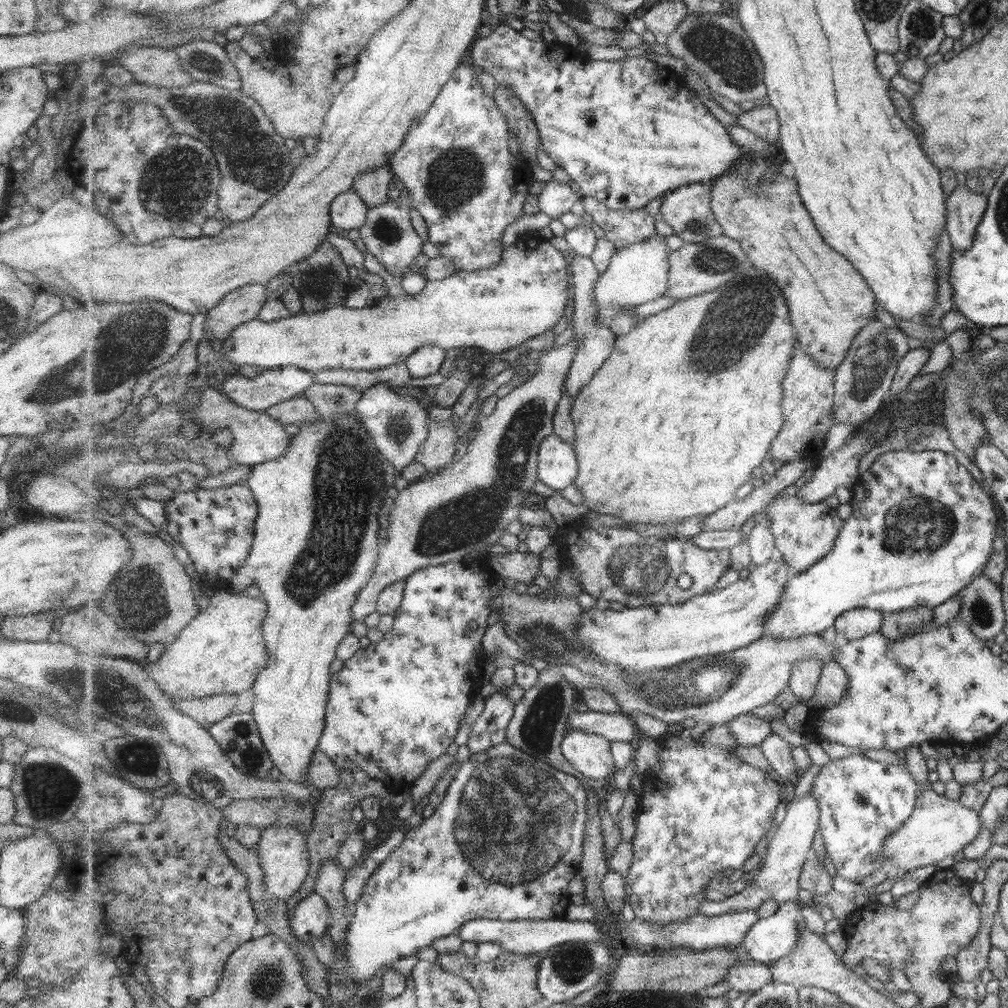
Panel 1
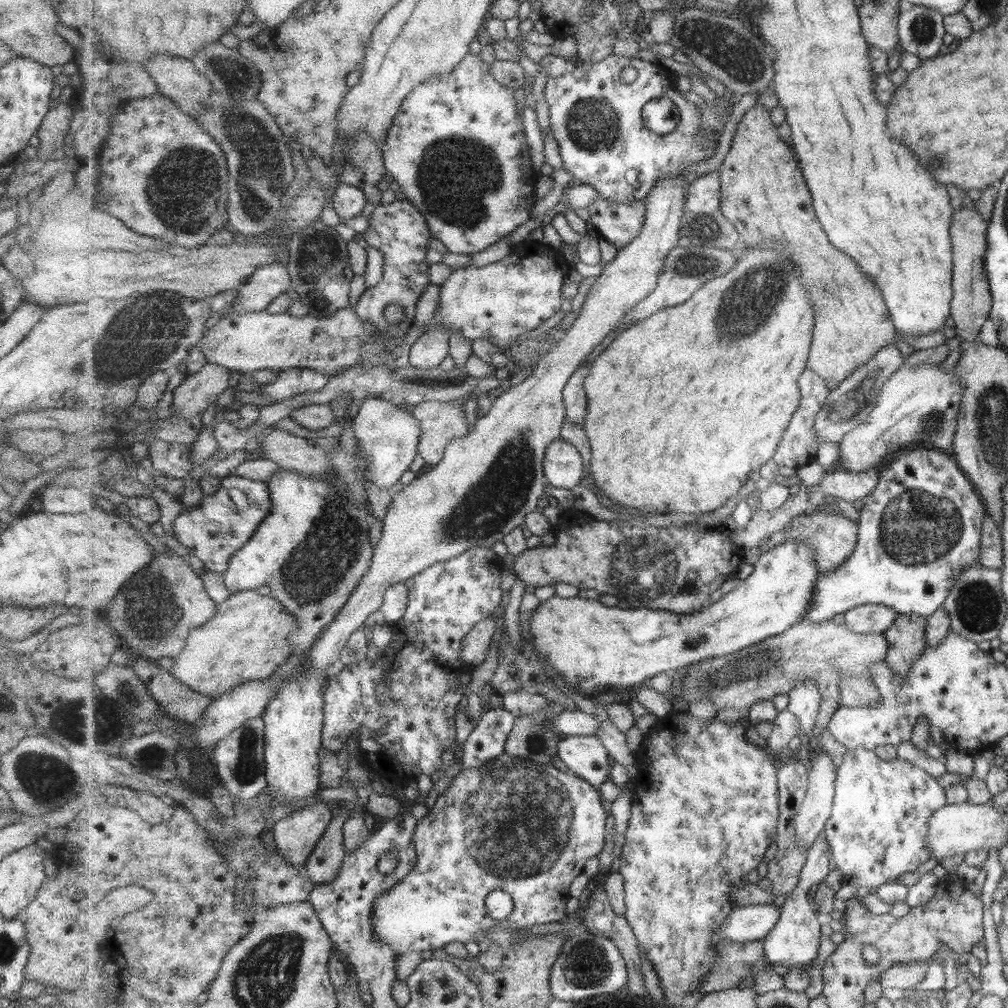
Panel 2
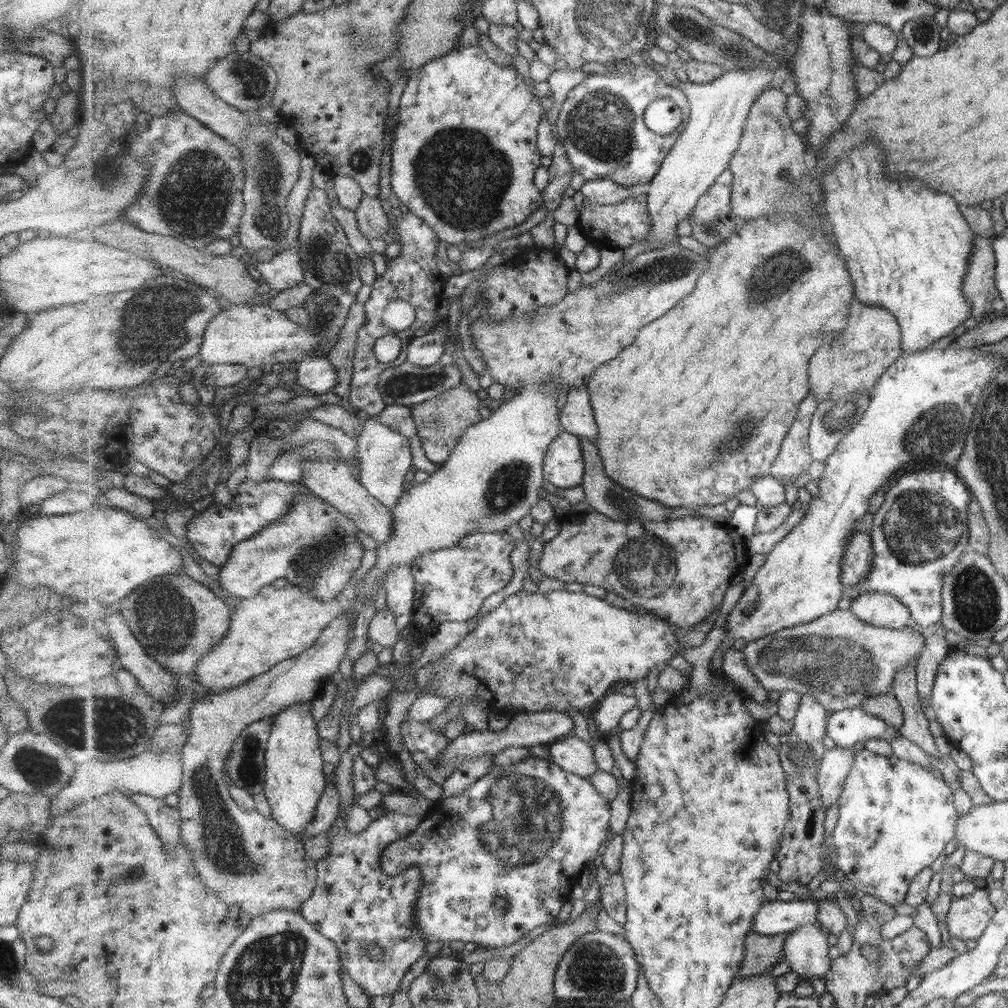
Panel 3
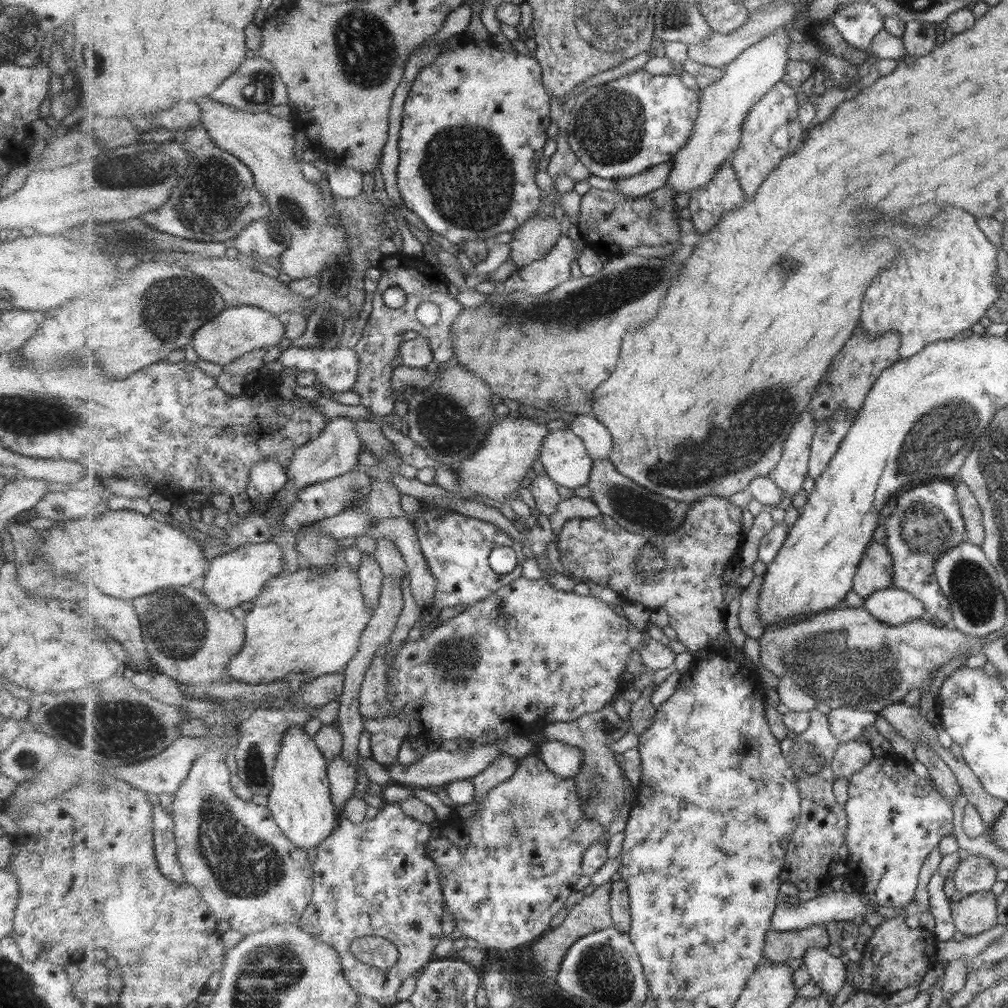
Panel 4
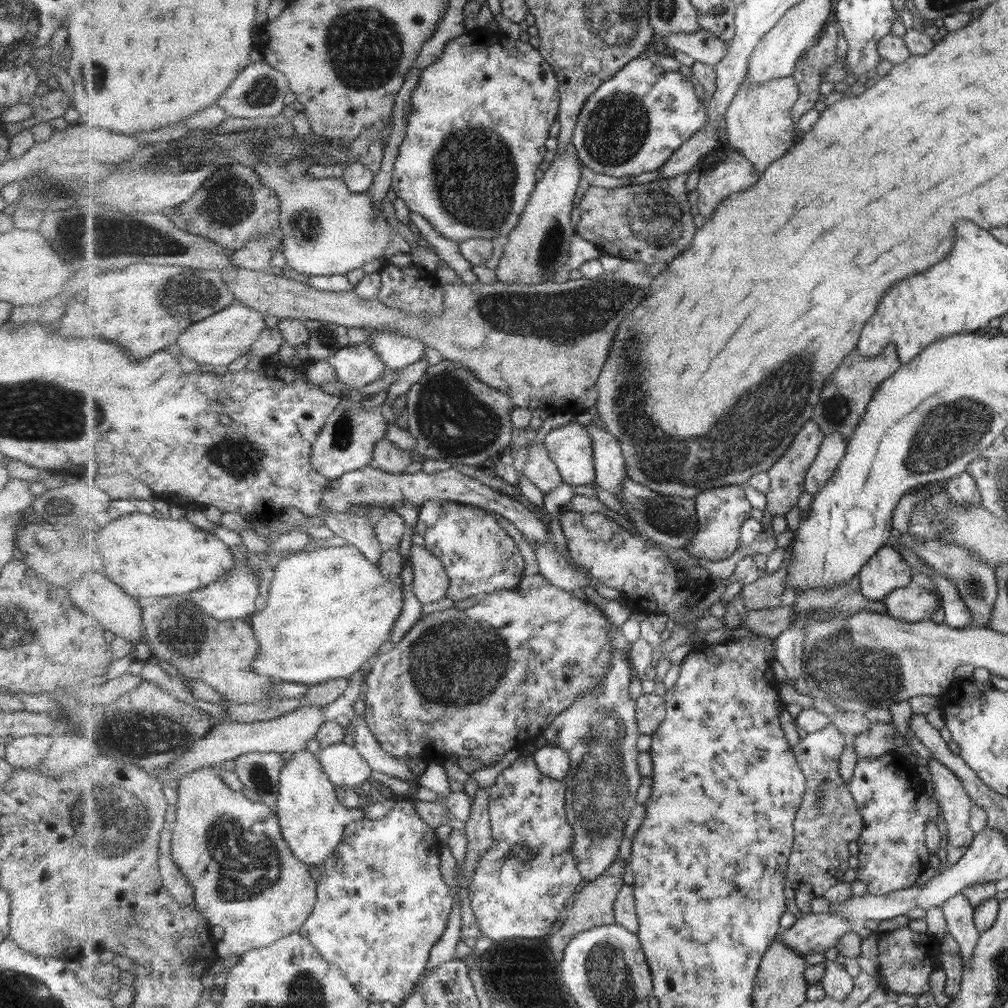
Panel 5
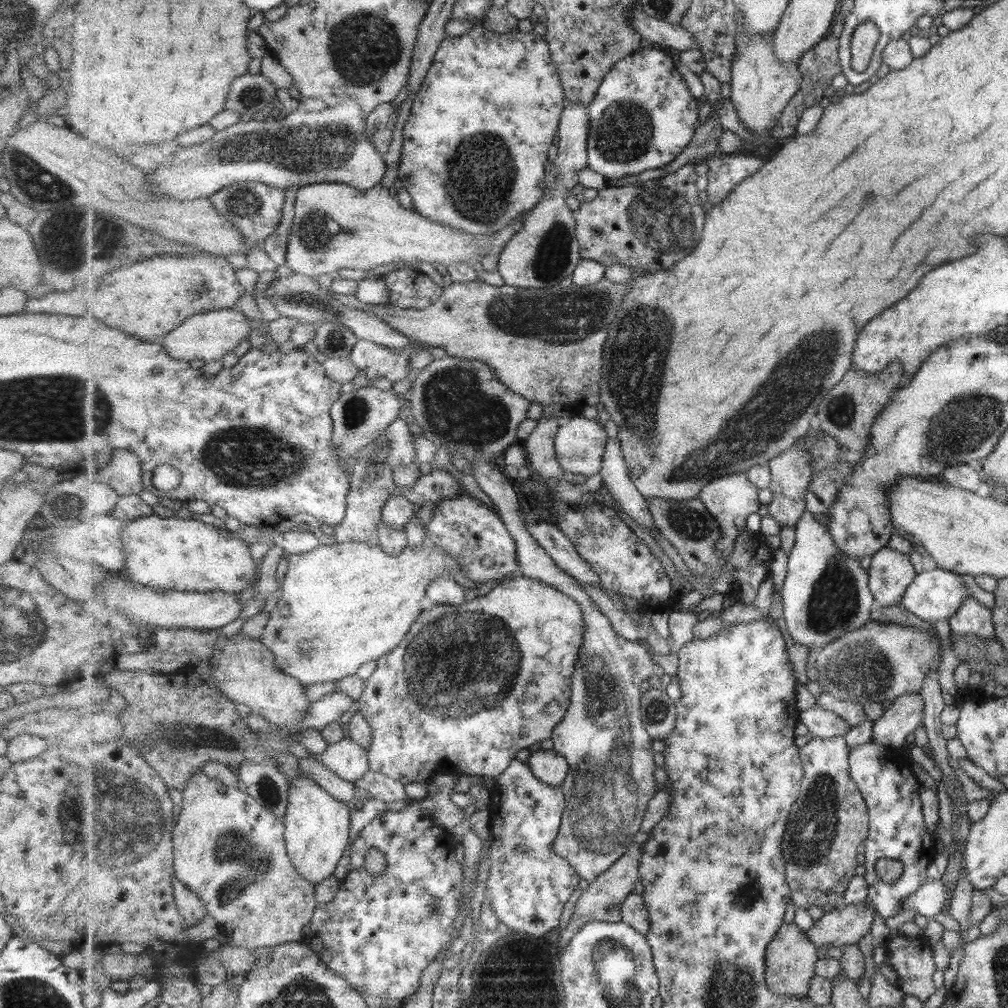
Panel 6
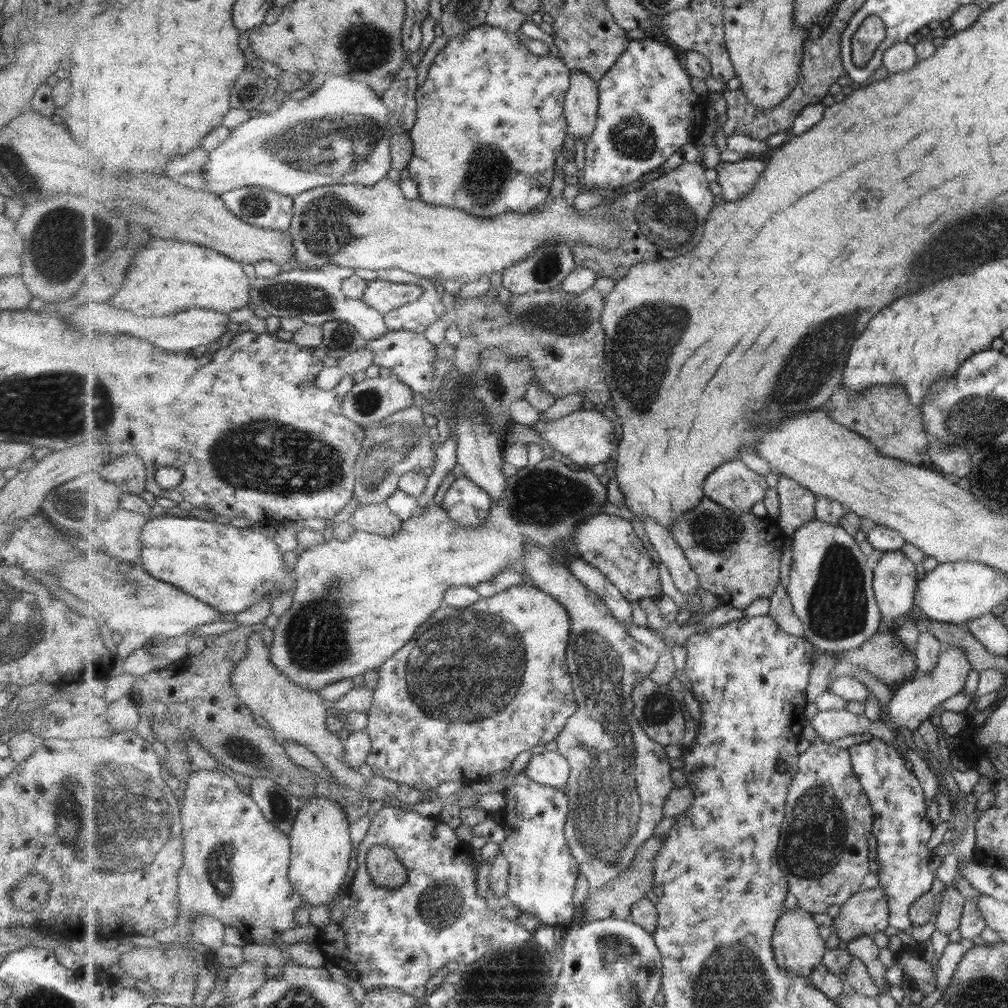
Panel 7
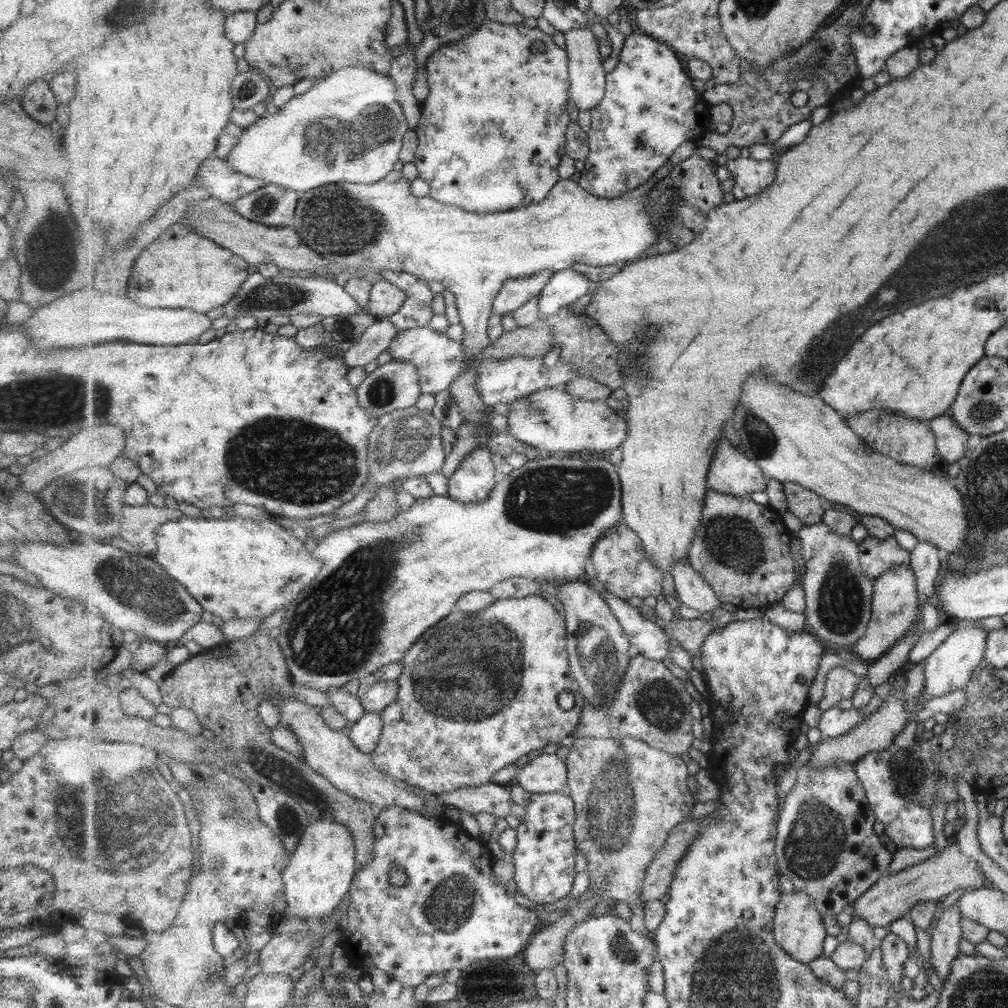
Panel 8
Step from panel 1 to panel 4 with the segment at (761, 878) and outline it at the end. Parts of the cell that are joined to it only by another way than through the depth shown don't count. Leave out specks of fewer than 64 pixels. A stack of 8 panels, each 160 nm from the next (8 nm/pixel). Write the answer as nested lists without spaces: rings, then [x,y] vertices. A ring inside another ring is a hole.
[[[862,739],[842,742],[832,762],[836,780],[850,779],[856,772],[867,766],[873,757],[873,749],[870,744]]]

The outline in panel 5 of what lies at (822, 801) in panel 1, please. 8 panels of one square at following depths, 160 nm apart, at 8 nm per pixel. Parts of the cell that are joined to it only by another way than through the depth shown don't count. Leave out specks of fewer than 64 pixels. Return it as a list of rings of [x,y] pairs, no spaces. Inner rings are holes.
[[[887,752],[877,757],[861,758],[855,767],[854,777],[849,782],[850,791],[858,803],[859,812],[865,823],[857,840],[857,878],[866,884],[867,892],[876,895],[910,888],[911,884],[916,884],[915,878],[923,872],[923,866],[927,864],[931,855],[925,845],[926,826],[927,823],[935,822],[938,808],[937,802],[933,802],[929,796],[925,796],[921,790],[913,786],[911,774],[905,774],[905,770],[895,766],[892,757],[891,752]]]

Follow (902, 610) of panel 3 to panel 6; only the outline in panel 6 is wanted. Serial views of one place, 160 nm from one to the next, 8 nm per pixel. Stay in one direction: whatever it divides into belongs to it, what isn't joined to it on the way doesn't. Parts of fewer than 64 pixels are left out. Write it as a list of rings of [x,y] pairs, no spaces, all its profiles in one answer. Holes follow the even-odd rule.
[[[936,568],[918,574],[907,586],[899,605],[919,620],[935,622],[955,616],[957,608],[969,597],[961,575]]]

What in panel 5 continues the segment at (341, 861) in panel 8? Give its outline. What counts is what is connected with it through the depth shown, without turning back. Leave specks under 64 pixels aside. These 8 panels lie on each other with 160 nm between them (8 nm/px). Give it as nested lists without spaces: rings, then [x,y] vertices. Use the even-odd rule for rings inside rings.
[[[300,750],[287,757],[285,766],[280,774],[279,798],[277,799],[278,819],[282,827],[284,838],[289,844],[293,854],[310,870],[311,865],[324,868],[326,860],[334,853],[346,833],[347,826],[364,819],[364,810],[350,808],[339,802],[336,786],[331,782],[320,758],[309,750]]]

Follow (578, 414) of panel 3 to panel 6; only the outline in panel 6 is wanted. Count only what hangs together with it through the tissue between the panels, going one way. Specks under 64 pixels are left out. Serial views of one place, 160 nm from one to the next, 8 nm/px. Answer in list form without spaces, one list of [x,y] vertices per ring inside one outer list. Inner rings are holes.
[[[608,440],[600,476],[607,491],[629,517],[645,532],[648,532],[648,528],[654,528],[660,534],[660,529],[656,528],[653,515],[649,510],[647,498],[631,480],[620,441]]]

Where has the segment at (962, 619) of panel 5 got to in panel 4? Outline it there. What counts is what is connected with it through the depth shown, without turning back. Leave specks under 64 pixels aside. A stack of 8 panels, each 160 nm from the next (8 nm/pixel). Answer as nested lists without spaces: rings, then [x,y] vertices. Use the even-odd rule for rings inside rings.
[[[931,481],[899,491],[895,497],[895,508],[884,519],[883,530],[884,547],[891,555],[893,565],[893,587],[915,596],[923,603],[923,616],[919,619],[922,622],[932,624],[935,619],[940,624],[950,625],[949,601],[939,591],[934,566],[941,553],[962,542],[964,522],[954,487],[945,481]]]

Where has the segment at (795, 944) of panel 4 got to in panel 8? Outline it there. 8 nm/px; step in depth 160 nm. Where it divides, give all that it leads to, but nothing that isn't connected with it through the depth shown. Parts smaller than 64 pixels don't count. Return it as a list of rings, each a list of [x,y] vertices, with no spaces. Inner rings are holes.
[[[951,838],[948,845],[939,850],[939,855],[928,857],[924,861],[906,867],[895,874],[883,875],[857,902],[853,904],[853,918],[860,916],[867,919],[869,924],[875,926],[888,926],[891,921],[899,917],[908,916],[910,906],[917,901],[932,900],[937,901],[941,896],[946,896],[953,892],[955,888],[976,889],[979,887],[994,888],[994,886],[985,879],[977,863],[970,857],[959,852],[956,842]]]

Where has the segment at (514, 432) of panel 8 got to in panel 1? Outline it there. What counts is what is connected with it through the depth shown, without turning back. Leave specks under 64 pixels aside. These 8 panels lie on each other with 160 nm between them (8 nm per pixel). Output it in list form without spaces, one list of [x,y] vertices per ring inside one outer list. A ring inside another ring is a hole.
[[[553,434],[539,447],[538,477],[555,490],[575,484],[579,474],[578,454],[574,445]]]

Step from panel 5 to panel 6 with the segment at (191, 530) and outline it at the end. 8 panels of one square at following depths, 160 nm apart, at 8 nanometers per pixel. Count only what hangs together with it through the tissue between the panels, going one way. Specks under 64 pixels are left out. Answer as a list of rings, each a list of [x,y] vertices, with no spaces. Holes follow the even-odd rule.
[[[152,514],[151,516],[141,517],[134,521],[128,521],[128,525],[123,529],[122,536],[123,544],[125,544],[125,546],[123,546],[125,568],[122,573],[125,574],[127,578],[131,578],[133,582],[139,582],[139,584],[143,584],[143,586],[149,586],[149,589],[180,590],[196,594],[208,593],[211,591],[227,591],[231,594],[237,593],[239,596],[244,596],[253,589],[255,578],[260,578],[262,568],[259,568],[259,575],[257,575],[257,572],[255,572],[255,570],[257,570],[257,564],[255,564],[255,560],[253,560],[253,558],[251,558],[251,554],[249,554],[249,543],[245,543],[241,538],[239,538],[237,533],[229,532],[227,529],[219,529],[211,524],[206,524],[205,522],[196,520],[195,518],[187,520],[170,514],[166,515],[166,517]]]

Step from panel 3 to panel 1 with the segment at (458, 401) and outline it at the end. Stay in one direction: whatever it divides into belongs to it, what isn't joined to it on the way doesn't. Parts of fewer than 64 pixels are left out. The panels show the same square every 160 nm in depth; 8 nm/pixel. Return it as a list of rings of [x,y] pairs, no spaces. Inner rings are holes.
[[[430,418],[430,436],[422,444],[416,461],[426,468],[428,475],[435,474],[451,463],[457,444],[453,418],[449,420]]]

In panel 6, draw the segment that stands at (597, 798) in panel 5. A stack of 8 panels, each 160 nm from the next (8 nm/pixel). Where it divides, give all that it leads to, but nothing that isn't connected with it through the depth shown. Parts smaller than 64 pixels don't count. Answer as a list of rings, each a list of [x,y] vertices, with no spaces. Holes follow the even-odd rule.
[[[478,452],[478,458],[471,461],[473,476],[483,492],[494,500],[499,516],[515,540],[517,558],[521,566],[520,574],[548,583],[549,586],[571,595],[579,604],[585,618],[586,634],[571,683],[571,704],[566,717],[555,727],[551,739],[553,748],[565,756],[571,767],[566,781],[560,786],[566,795],[567,806],[563,813],[560,833],[554,842],[554,852],[566,858],[578,874],[590,883],[609,870],[634,844],[633,836],[637,836],[637,832],[643,826],[647,805],[659,792],[659,786],[655,783],[655,768],[658,766],[655,762],[656,752],[653,752],[654,738],[642,721],[641,682],[648,680],[651,675],[662,676],[664,671],[653,660],[653,653],[648,645],[623,638],[591,595],[583,590],[582,584],[565,573],[535,540],[520,513],[520,508],[524,505],[521,494],[517,491],[515,481],[502,473],[501,465],[499,458],[486,456],[482,452]]]

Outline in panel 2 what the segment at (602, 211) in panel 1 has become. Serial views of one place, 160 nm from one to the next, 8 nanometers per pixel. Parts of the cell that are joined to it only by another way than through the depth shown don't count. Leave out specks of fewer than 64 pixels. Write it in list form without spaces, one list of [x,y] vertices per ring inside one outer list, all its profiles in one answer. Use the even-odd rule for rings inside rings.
[[[595,200],[588,207],[590,219],[598,234],[612,243],[618,251],[638,237],[646,224],[645,201],[617,203],[609,200]]]

